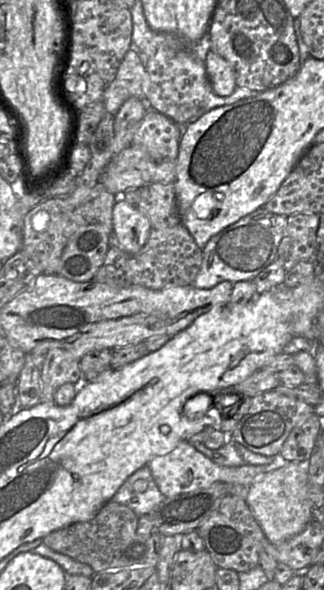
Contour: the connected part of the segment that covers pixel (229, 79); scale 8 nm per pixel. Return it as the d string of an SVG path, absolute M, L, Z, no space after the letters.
M210 50L207 54L206 72L215 94L226 97L231 95L236 87L236 75L232 65L223 57Z

